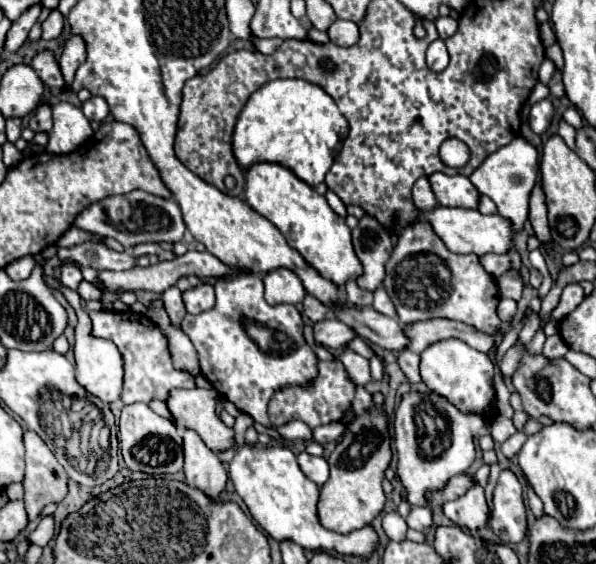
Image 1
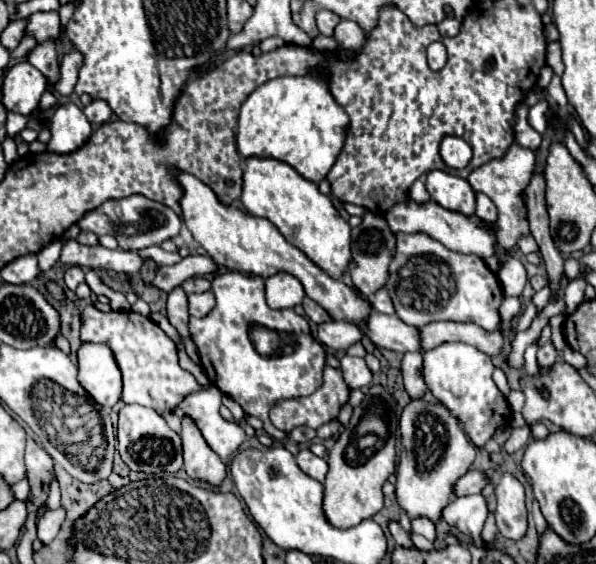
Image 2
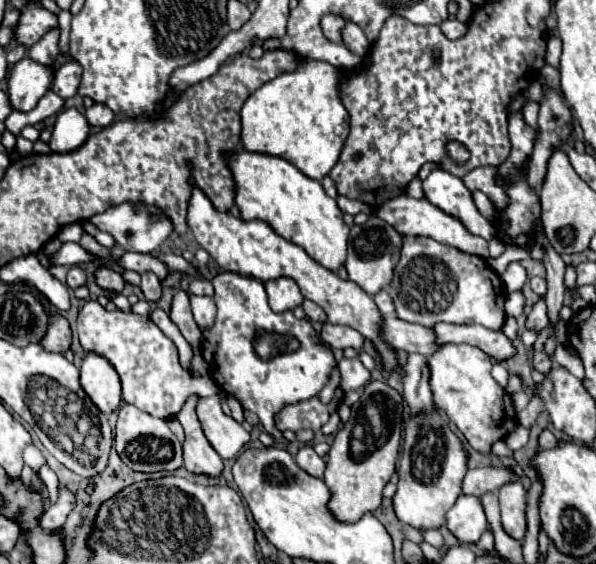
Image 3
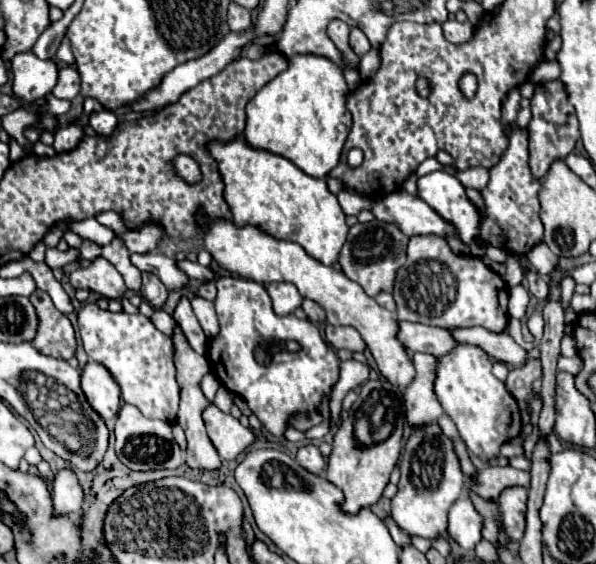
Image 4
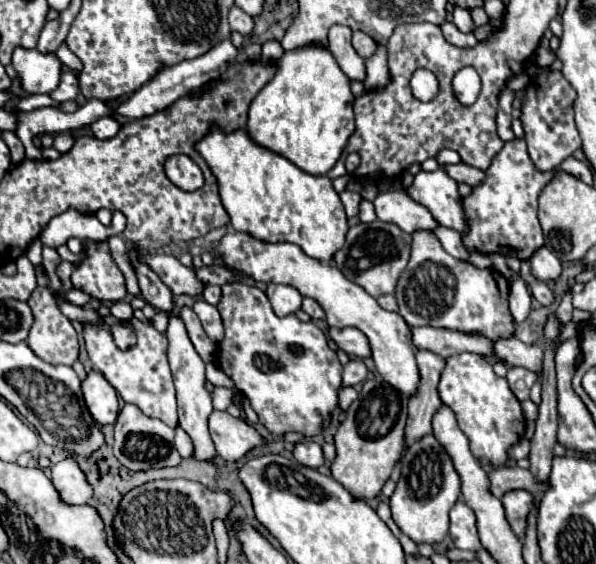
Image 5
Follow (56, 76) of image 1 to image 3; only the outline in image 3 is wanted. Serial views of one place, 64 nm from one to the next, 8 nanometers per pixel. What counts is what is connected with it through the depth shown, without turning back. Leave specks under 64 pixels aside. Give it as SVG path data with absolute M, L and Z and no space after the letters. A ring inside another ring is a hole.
M52 28L52 32L46 32L30 50L28 56L40 64L52 66L56 56L58 56L58 38L60 38L60 28Z

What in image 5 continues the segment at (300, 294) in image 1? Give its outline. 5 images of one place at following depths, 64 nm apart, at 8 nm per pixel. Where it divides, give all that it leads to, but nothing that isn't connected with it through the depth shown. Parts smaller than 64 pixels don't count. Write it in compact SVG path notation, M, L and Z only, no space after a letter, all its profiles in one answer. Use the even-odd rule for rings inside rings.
M268 284L268 300L276 312L276 316L288 316L288 314L296 314L300 310L302 304L302 296L296 288L292 286L284 286L284 284Z

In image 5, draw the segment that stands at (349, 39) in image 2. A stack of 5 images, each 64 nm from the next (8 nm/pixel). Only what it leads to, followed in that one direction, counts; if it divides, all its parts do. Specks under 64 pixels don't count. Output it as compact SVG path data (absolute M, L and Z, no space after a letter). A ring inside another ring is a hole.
M360 30L354 32L354 36L352 36L352 46L354 46L354 50L356 50L362 58L370 58L370 56L376 52L376 48L378 48L378 44L376 44L368 34L364 34L364 32L360 32Z

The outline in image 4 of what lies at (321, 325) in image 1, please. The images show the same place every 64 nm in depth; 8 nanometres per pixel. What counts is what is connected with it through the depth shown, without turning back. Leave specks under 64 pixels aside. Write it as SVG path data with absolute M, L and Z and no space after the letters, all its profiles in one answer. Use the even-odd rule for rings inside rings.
M326 326L326 340L332 348L346 348L350 352L364 352L366 342L362 340L360 332L350 326Z

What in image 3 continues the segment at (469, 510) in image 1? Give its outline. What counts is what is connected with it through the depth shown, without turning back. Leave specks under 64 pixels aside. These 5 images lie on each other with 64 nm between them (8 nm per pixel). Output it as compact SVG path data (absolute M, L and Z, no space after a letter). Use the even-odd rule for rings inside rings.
M458 496L456 504L446 514L448 530L460 540L460 544L476 544L482 532L488 528L484 508L476 496Z

